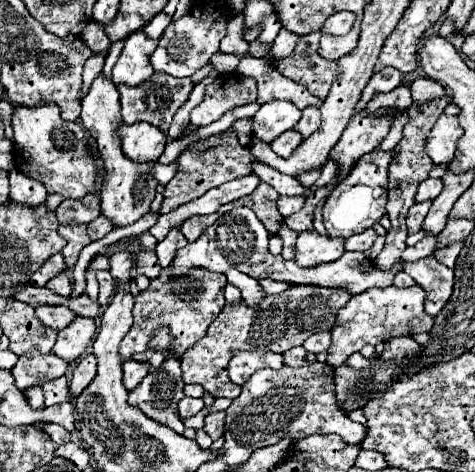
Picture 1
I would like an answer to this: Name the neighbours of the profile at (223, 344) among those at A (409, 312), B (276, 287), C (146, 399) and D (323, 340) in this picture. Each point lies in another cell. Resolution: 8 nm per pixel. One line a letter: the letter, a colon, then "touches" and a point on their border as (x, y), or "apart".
A: touches (338, 311)
B: touches (281, 291)
C: touches (181, 372)
D: touches (315, 333)

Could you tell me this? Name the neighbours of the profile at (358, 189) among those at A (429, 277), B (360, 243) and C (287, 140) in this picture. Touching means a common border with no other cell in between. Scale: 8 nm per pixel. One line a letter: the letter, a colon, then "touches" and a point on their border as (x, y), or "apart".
A: apart
B: touches (359, 233)
C: apart

